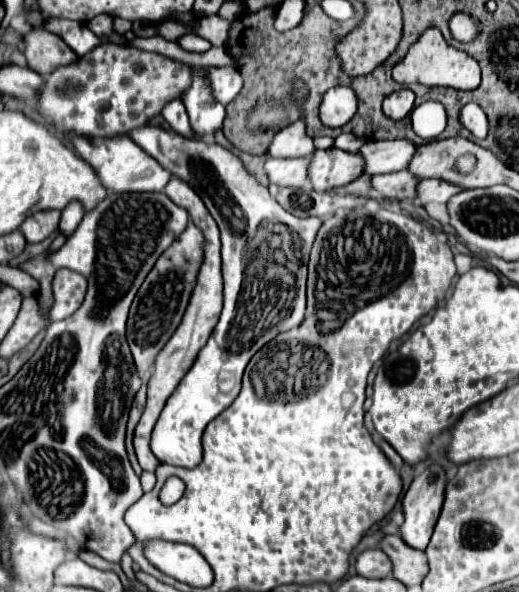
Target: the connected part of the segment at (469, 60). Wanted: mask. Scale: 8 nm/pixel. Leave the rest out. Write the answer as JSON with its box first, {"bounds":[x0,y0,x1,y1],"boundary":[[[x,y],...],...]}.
{"bounds":[392,29,481,91],"boundary":[[[438,29],[424,31],[424,37],[418,39],[406,57],[396,63],[392,69],[392,79],[400,85],[422,83],[426,87],[454,87],[460,91],[476,89],[481,83],[481,69],[479,63],[467,53],[448,45]]]}

